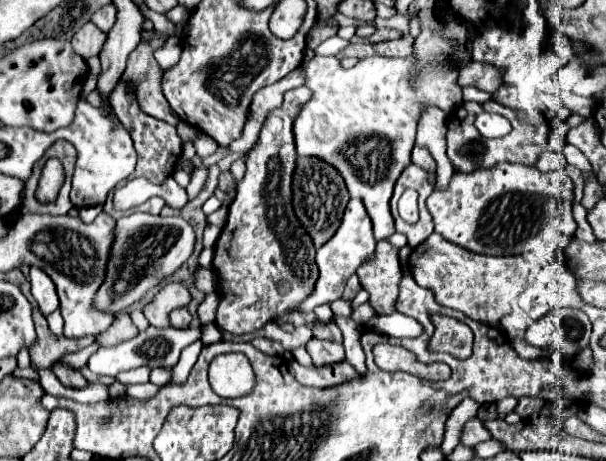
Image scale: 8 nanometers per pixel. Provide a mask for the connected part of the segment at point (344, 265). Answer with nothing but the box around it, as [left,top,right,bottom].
[290,199,376,313]

